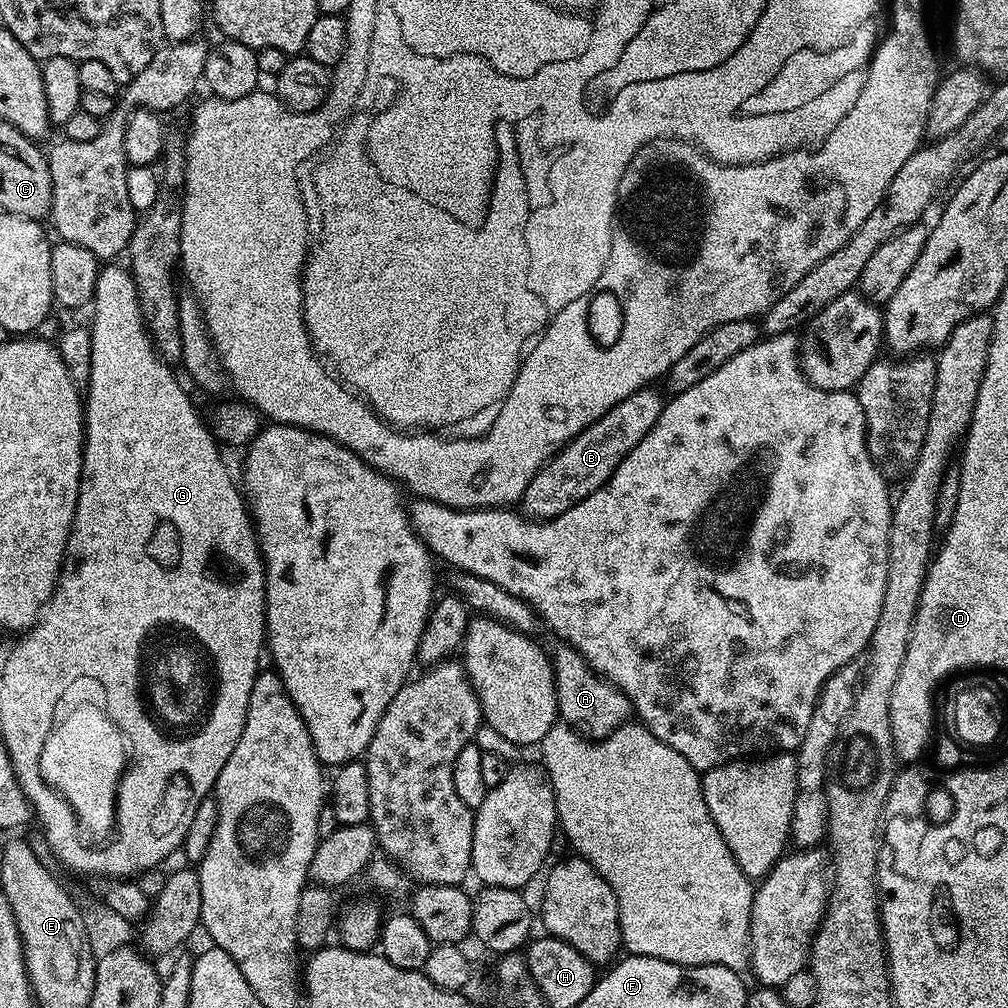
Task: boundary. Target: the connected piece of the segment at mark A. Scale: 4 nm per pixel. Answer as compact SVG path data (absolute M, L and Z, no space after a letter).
M563 642L557 645L556 649L551 649L550 655L552 673L556 679L556 710L559 719L593 742L604 739L629 723L633 711L626 694L597 674L578 650Z

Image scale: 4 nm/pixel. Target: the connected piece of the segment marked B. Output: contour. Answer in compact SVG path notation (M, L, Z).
M655 387L639 388L630 398L622 398L618 406L606 410L598 422L594 422L582 434L573 438L566 447L560 449L551 460L548 460L530 478L530 486L526 486L522 501L523 515L533 520L549 520L582 502L594 490L598 490L614 474L614 470L646 438L650 426L658 422L666 403L665 397L655 392Z

